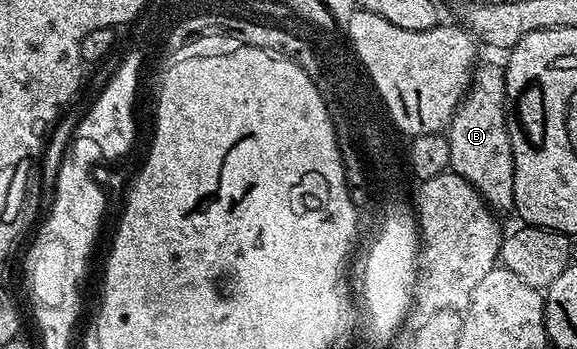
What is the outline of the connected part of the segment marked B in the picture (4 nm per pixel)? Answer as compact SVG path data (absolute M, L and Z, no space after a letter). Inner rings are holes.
M475 67L470 87L448 125L449 171L463 176L482 195L495 213L510 212L514 206L514 159L506 125L506 74L501 67Z

